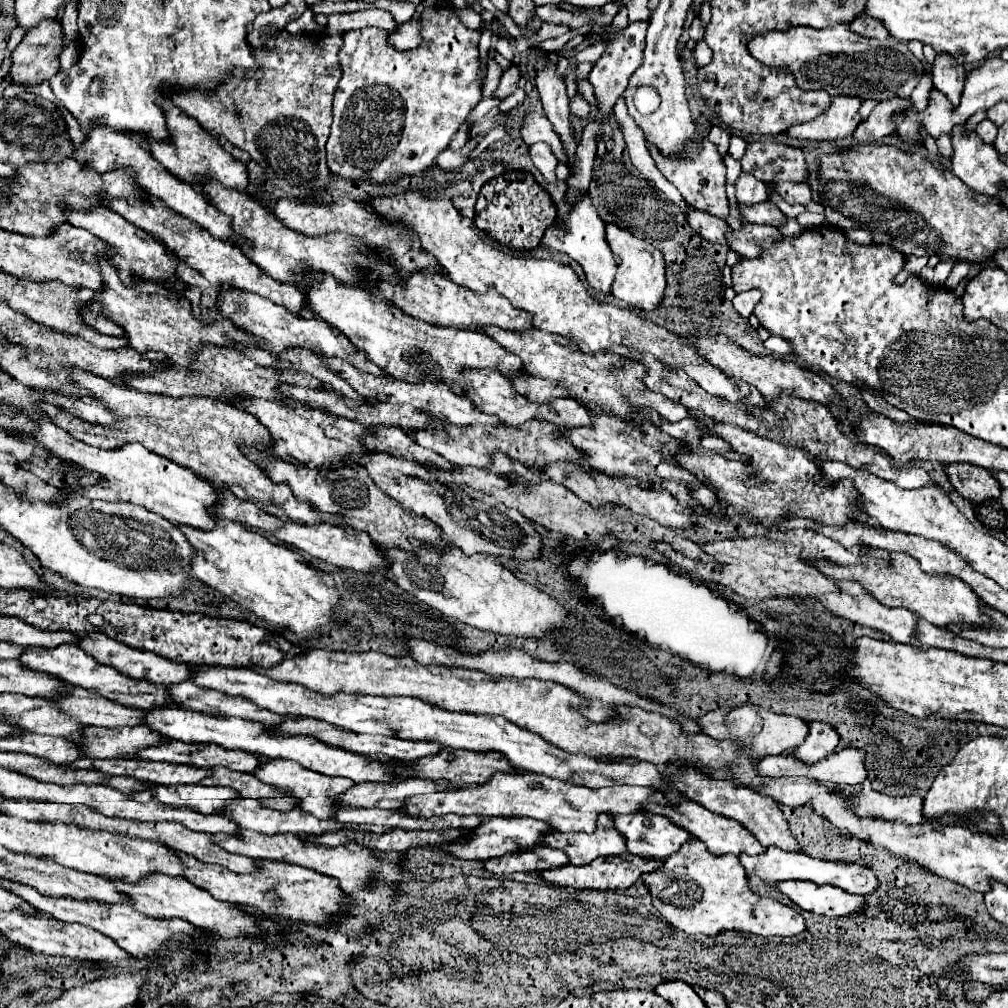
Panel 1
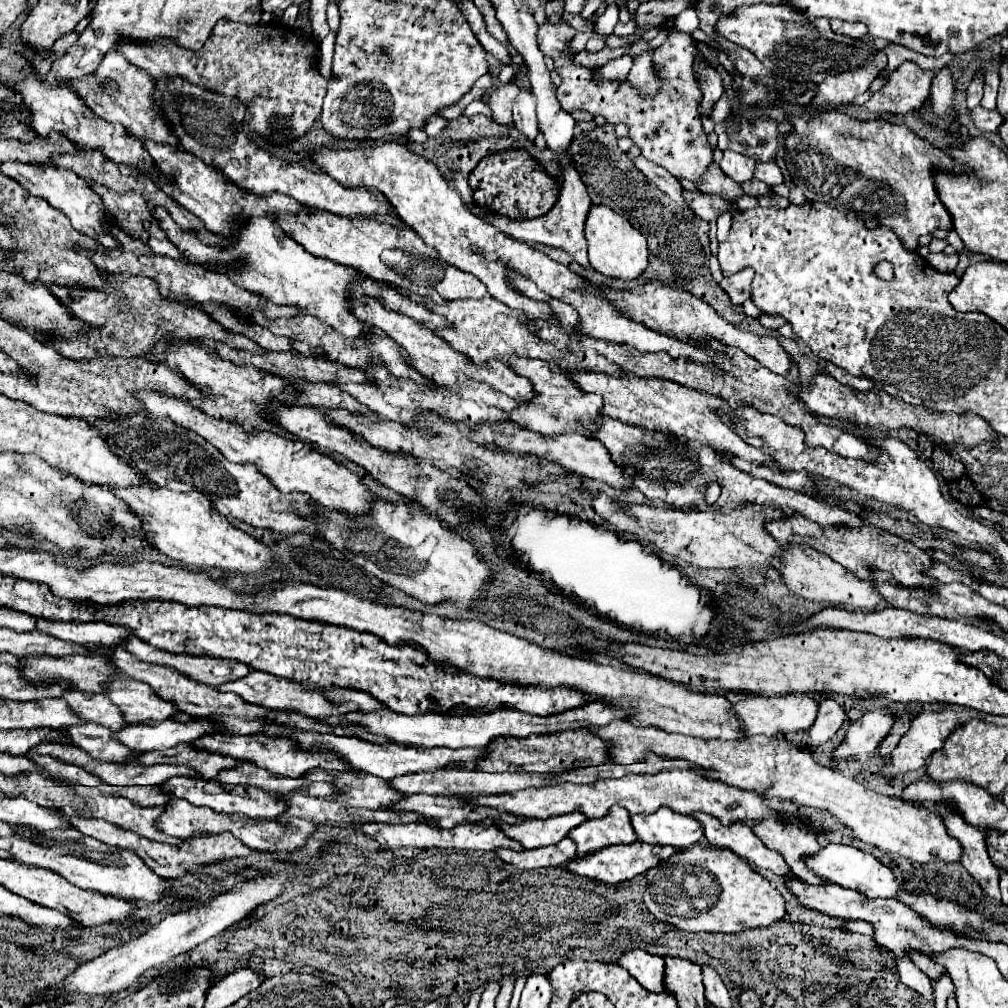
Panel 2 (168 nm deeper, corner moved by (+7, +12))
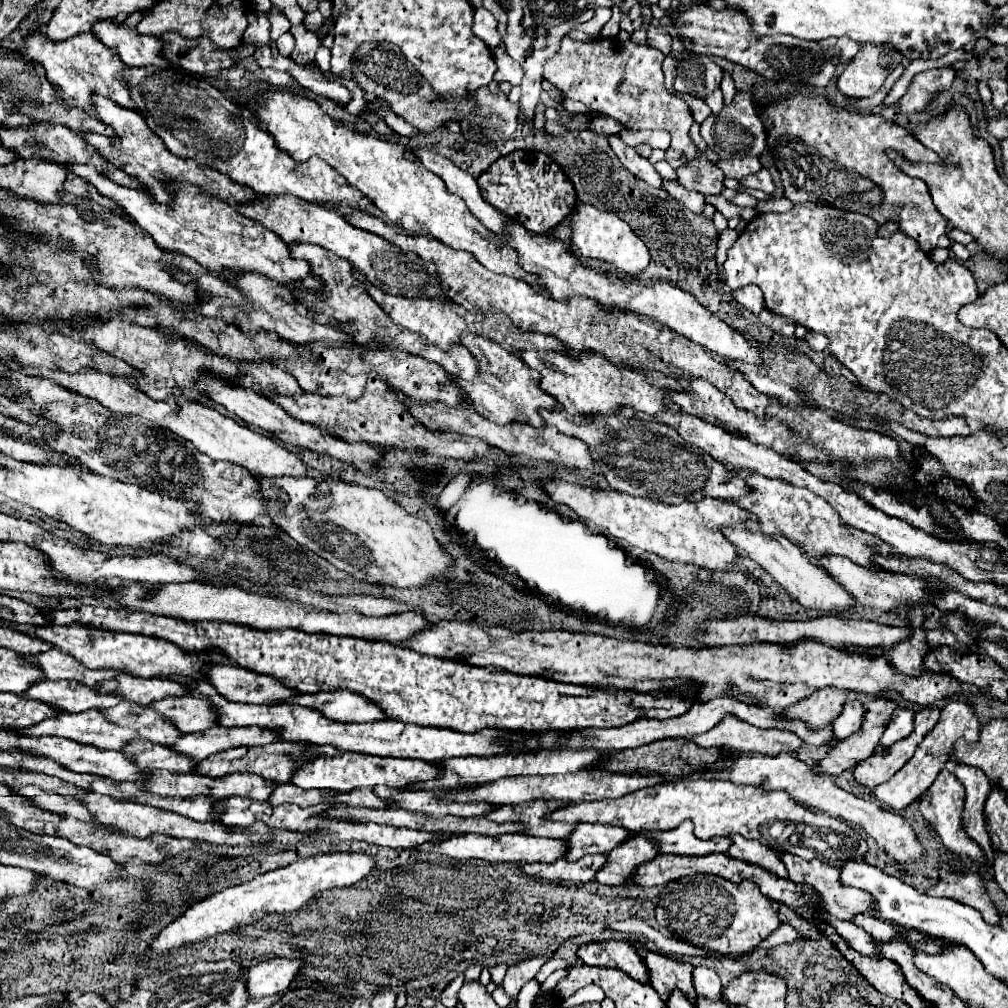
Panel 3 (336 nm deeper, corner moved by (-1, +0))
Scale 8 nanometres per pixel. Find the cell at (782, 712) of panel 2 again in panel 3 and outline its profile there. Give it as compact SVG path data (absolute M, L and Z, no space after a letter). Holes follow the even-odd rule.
M821 688L815 694L791 704L779 716L785 720L803 720L809 728L823 728L831 724L843 710L843 702L849 692L835 688Z

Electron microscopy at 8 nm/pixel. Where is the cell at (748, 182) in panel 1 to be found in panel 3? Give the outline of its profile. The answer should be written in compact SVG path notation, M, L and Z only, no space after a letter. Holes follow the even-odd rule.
M735 158L735 160L721 160L719 168L725 172L727 178L741 180L741 178L745 178L749 174L759 172L763 166L761 166L761 162L757 158Z

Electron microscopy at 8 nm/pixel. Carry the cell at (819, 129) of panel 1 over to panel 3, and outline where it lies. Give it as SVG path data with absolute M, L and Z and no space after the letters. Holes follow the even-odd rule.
M863 44L855 60L837 80L837 90L847 98L867 98L881 90L885 78L901 64L901 54L891 54L891 46Z

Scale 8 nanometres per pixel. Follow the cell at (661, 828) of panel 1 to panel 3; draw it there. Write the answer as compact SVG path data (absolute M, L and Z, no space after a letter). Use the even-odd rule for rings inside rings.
M683 822L675 830L651 832L653 848L659 854L679 854L679 856L703 856L711 852L727 852L731 844L729 838L709 838L699 840L691 830L691 822Z

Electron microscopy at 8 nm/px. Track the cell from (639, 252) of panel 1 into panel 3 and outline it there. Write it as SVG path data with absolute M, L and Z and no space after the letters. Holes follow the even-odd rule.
M577 204L575 208L575 252L583 258L601 260L611 264L623 276L637 276L649 264L647 246L635 236L631 226L611 212L597 210L589 204Z

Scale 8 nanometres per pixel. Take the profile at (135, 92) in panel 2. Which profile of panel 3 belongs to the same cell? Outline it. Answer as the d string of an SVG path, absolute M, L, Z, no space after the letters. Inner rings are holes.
M33 32L27 40L27 54L31 60L43 64L49 82L55 86L57 96L67 102L69 106L81 108L87 114L95 114L95 104L93 104L93 94L101 94L113 102L117 102L119 106L127 106L135 110L135 102L131 100L131 88L125 82L125 78L121 76L123 70L127 68L123 64L123 60L119 58L119 54L115 54L115 50L103 46L95 34L87 32L87 34L79 34L75 38L69 38L67 42L51 42L49 38L45 38L43 32Z

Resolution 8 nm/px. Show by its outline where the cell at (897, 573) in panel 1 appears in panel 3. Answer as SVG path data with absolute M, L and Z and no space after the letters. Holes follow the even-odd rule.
M737 470L737 472L743 476L743 480L751 486L753 492L749 496L737 498L735 502L757 516L760 531L764 535L785 536L787 540L797 542L797 546L807 550L807 554L811 554L811 558L815 560L825 556L847 556L855 564L863 564L873 570L881 570L879 566L873 564L871 560L873 554L891 555L888 544L881 542L873 534L843 524L839 514L827 502L823 502L823 498L811 494L807 488L797 488L781 480L769 480L763 478L761 474L753 474L751 470Z

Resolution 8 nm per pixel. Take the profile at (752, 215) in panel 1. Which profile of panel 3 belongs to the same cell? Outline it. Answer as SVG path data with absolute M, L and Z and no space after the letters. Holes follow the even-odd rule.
M695 122L695 126L691 128L691 138L693 142L699 146L699 162L691 162L683 168L677 170L679 182L687 188L687 190L695 190L701 192L703 196L709 194L721 194L725 190L725 174L719 166L713 166L707 158L705 158L705 140L699 134L699 122Z

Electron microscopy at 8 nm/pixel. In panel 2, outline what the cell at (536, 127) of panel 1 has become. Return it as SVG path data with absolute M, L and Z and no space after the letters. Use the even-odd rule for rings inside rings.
M499 84L487 94L487 106L491 108L493 122L511 124L511 108L517 94L519 94L517 84Z

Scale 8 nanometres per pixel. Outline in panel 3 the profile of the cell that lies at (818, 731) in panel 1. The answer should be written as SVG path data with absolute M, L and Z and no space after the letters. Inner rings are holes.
M847 700L843 706L843 712L831 724L835 740L841 742L849 738L853 732L857 732L861 726L863 714L865 714L865 704L861 704L859 700Z

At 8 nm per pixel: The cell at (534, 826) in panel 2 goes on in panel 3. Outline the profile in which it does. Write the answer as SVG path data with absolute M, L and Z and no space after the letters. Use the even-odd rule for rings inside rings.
M577 824L575 830L567 836L567 852L565 860L575 862L575 858L581 858L583 854L603 854L611 848L615 848L619 842L623 842L633 832L623 830L619 826L607 826L607 824Z

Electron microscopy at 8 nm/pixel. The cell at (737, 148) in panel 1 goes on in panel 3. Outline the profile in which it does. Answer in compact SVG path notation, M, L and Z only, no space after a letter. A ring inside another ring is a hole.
M725 72L725 78L723 78L721 92L723 92L723 102L725 102L725 106L729 106L729 104L733 102L733 98L735 98L737 90L735 90L735 86L733 86L733 80L731 80L731 76L729 76L727 72Z

